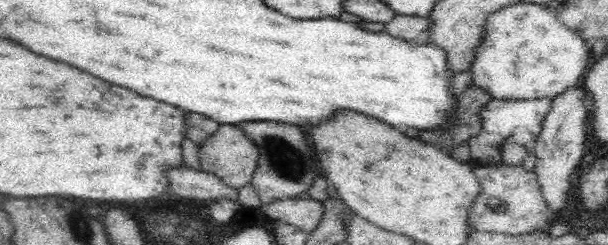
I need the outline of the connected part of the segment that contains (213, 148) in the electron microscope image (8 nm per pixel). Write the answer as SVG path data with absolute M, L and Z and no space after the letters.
M230 124L219 125L210 137L197 143L197 148L200 170L216 175L222 184L234 190L249 184L256 169L257 149L237 127Z

